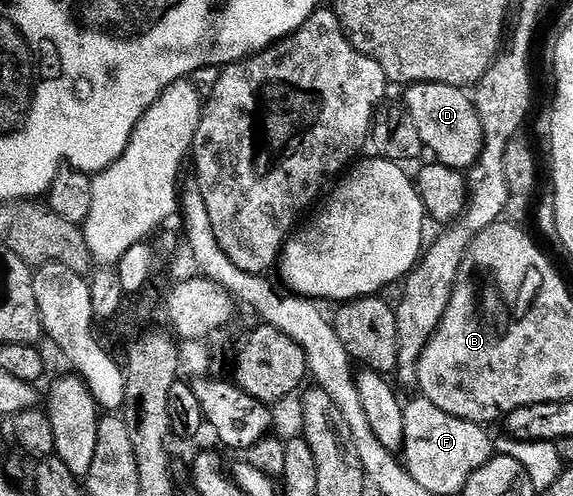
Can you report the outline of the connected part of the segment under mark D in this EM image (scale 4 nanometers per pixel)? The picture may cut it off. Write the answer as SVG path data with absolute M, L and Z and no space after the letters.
M418 81L410 84L403 97L403 103L413 112L413 118L417 121L422 146L434 153L440 164L446 165L454 171L469 171L477 162L484 151L485 135L484 123L481 111L476 109L474 98L462 86L448 85L445 81Z

